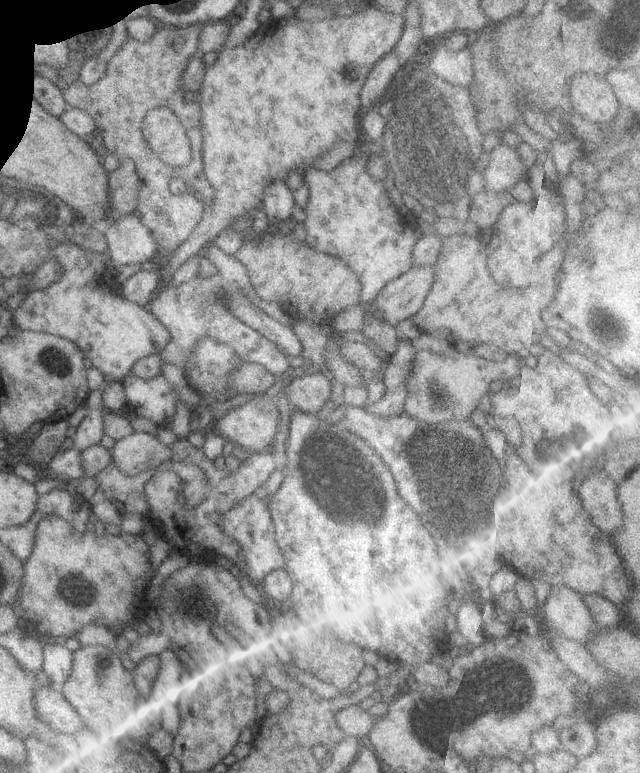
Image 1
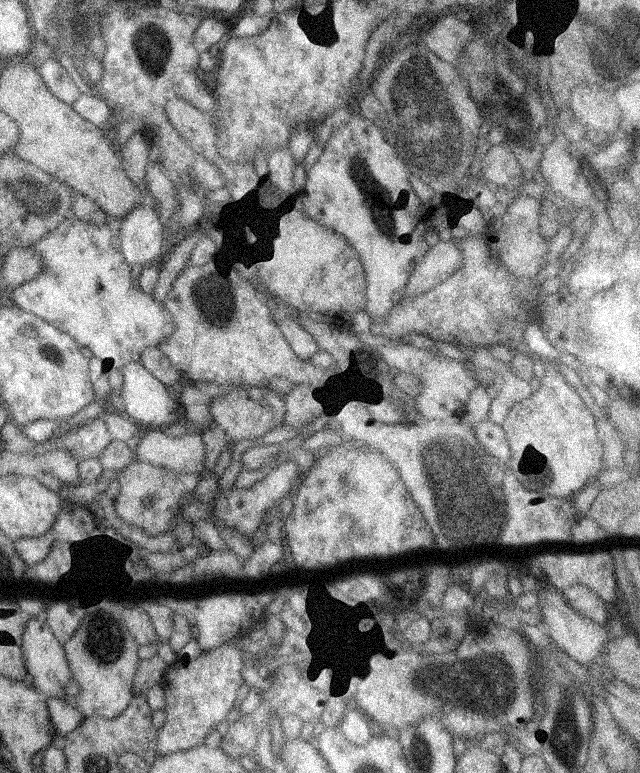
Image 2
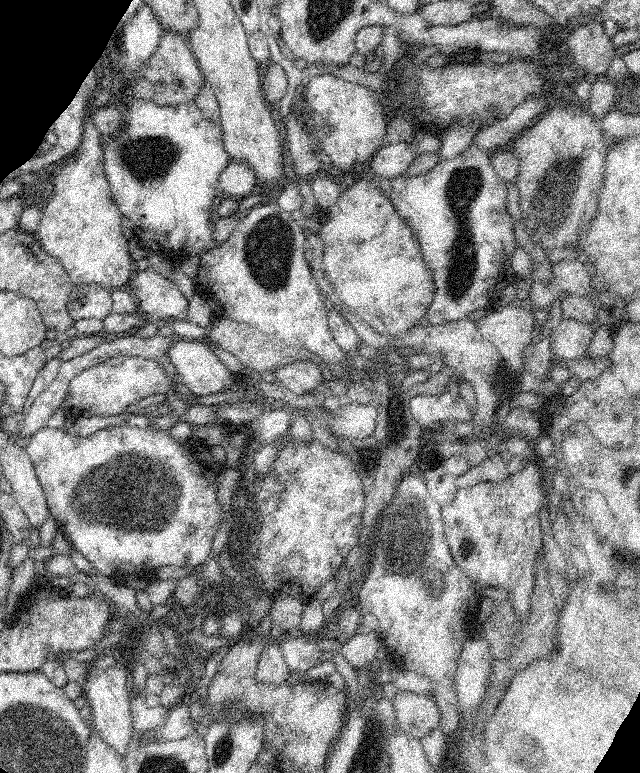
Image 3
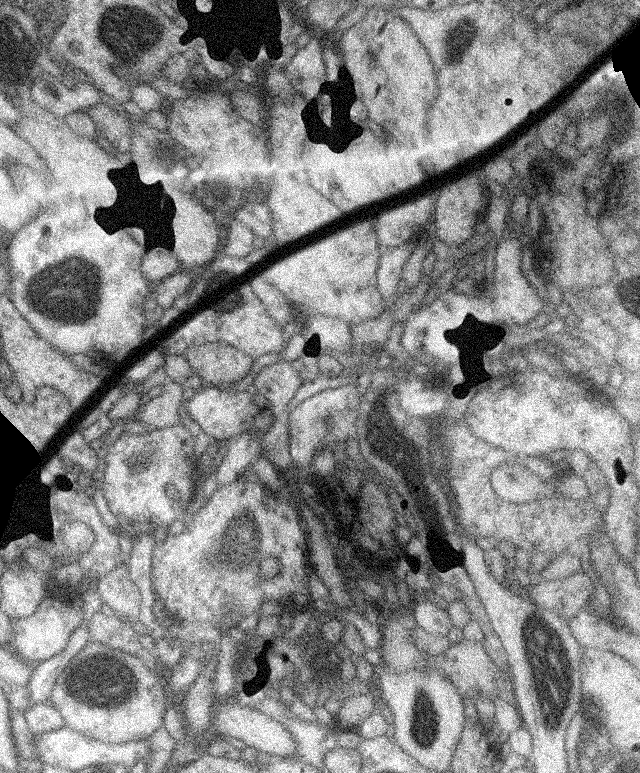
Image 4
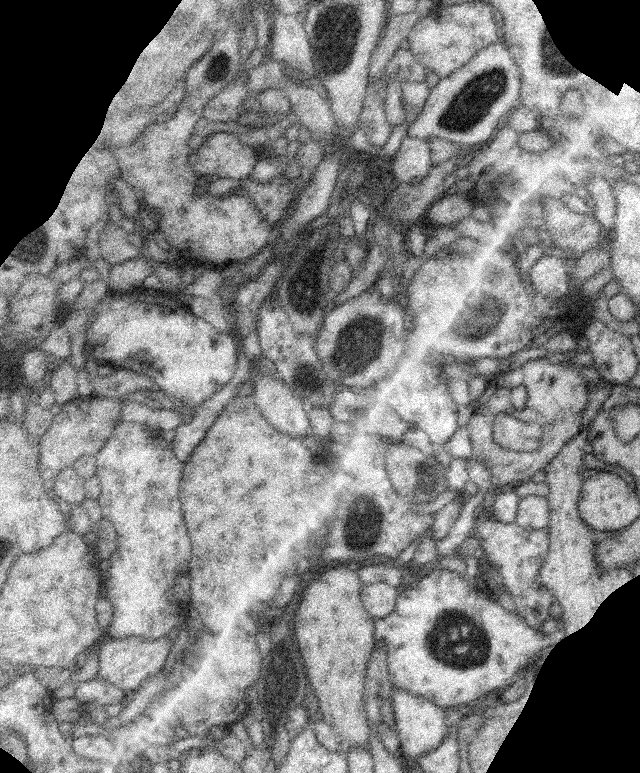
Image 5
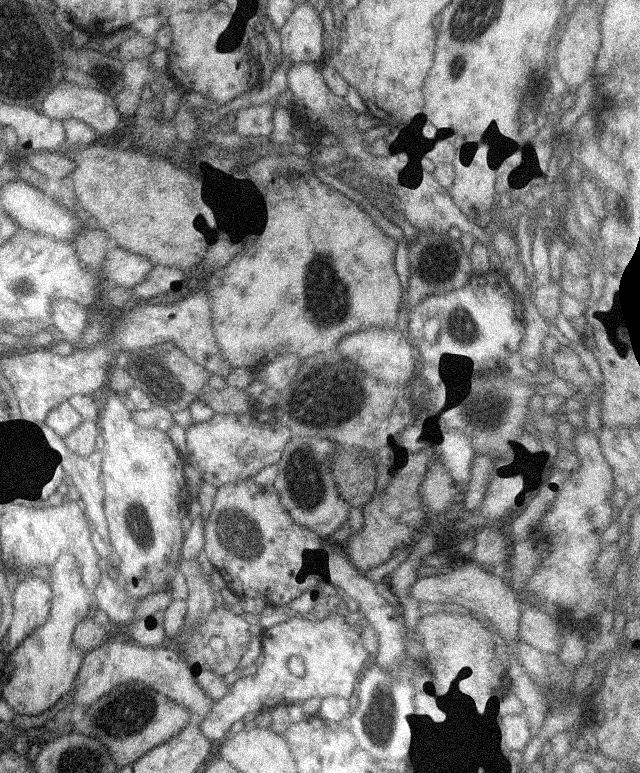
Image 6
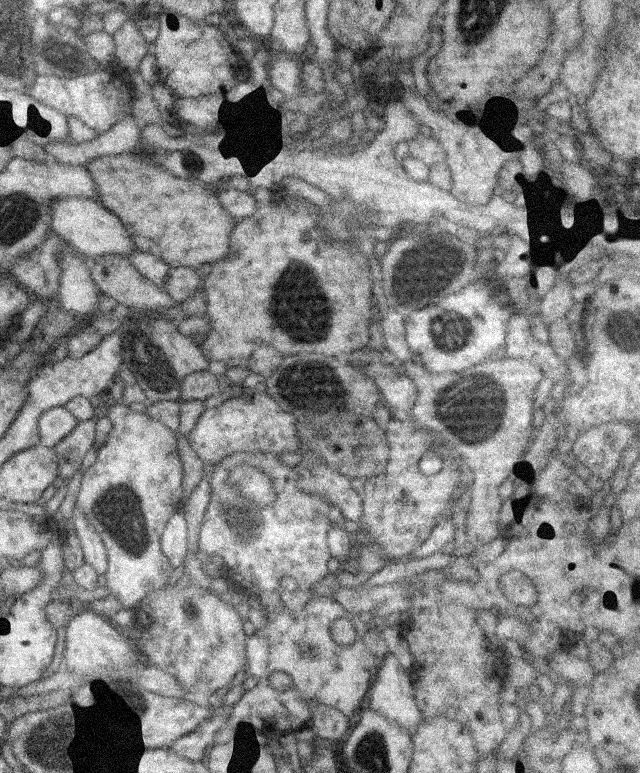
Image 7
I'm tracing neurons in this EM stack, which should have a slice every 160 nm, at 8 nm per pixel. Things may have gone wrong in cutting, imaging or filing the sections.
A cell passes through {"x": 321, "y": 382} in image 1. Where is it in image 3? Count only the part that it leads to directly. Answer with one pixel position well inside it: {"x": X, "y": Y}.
{"x": 303, "y": 378}

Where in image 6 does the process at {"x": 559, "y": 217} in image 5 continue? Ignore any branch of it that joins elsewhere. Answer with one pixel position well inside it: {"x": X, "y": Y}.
{"x": 218, "y": 644}

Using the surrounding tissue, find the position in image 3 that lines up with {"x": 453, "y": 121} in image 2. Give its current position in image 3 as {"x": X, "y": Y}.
{"x": 580, "y": 226}

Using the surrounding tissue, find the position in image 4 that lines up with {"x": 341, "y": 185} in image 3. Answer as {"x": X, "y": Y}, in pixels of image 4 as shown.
{"x": 275, "y": 213}

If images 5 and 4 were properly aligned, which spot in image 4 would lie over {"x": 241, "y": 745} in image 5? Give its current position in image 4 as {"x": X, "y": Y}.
{"x": 137, "y": 72}

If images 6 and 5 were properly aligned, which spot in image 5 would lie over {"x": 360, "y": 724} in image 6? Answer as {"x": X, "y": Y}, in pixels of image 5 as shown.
{"x": 519, "y": 99}

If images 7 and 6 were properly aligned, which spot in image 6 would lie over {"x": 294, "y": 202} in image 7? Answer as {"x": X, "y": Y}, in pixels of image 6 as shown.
{"x": 312, "y": 193}

